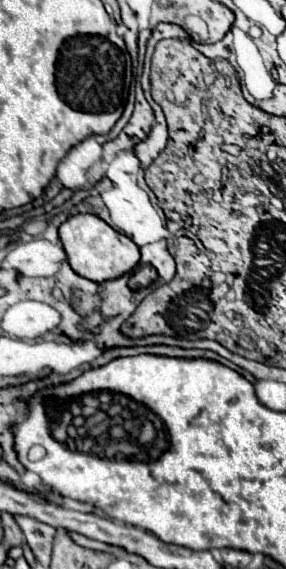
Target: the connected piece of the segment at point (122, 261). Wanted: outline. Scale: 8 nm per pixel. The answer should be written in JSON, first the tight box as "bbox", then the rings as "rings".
{"bbox":[59,215,139,283],"rings":[[[73,215],[59,227],[59,239],[63,243],[63,249],[67,253],[67,263],[71,269],[95,283],[111,281],[121,277],[123,273],[129,273],[139,263],[139,247],[125,237],[123,233],[109,227],[103,219],[97,215]]]}

